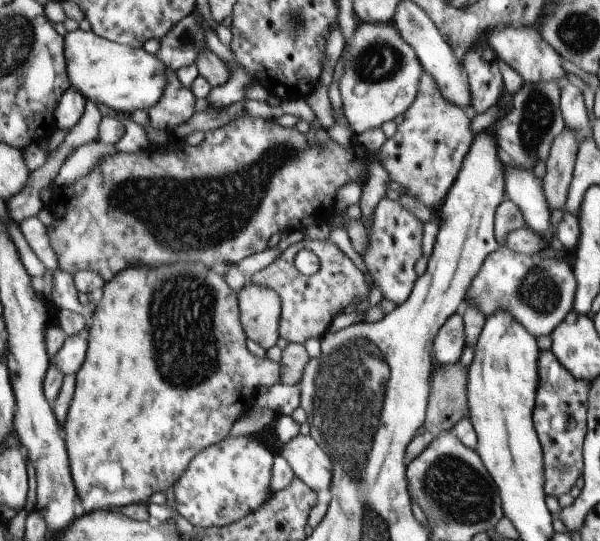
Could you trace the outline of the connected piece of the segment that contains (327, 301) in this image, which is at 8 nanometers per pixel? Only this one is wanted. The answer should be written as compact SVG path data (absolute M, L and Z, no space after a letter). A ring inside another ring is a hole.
M308 238L290 245L278 259L255 273L249 281L273 289L278 294L281 301L279 337L289 343L299 344L304 344L308 338L320 338L330 328L332 320L342 313L344 307L348 307L350 303L358 304L370 291L358 267L335 243ZM301 249L308 249L317 255L320 268L316 273L307 276L298 272L294 266L294 257Z

